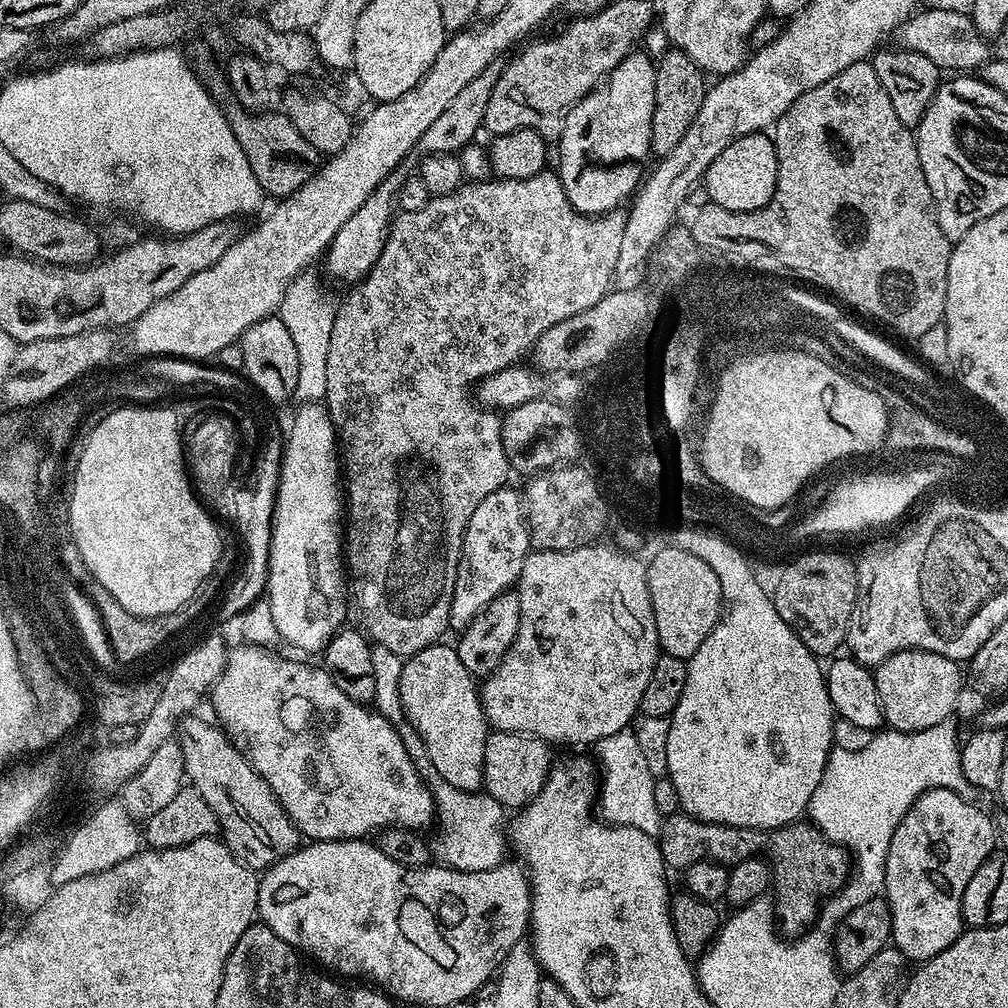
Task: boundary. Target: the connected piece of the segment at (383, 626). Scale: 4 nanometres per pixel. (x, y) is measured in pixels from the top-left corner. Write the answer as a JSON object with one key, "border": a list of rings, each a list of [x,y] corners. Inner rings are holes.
{"border":[[[552,170],[539,172],[534,174],[534,178],[526,178],[525,180],[492,178],[489,184],[471,184],[471,182],[468,182],[459,188],[457,192],[451,192],[449,196],[432,196],[424,209],[414,210],[413,212],[401,211],[393,219],[392,227],[388,229],[388,237],[378,262],[374,262],[374,266],[368,272],[368,275],[349,291],[353,292],[341,302],[340,309],[338,307],[335,309],[332,317],[332,329],[330,330],[330,350],[326,354],[326,394],[324,395],[324,400],[326,401],[328,415],[332,417],[332,425],[336,427],[339,447],[343,449],[342,468],[346,473],[346,568],[350,573],[351,591],[352,588],[356,591],[356,604],[360,607],[361,618],[364,619],[364,624],[362,623],[363,631],[370,637],[373,645],[390,650],[401,658],[407,658],[418,654],[418,650],[426,650],[431,644],[437,643],[443,637],[440,635],[449,631],[448,619],[450,618],[450,606],[454,598],[454,582],[458,574],[458,562],[462,554],[462,542],[466,534],[466,526],[470,522],[470,514],[474,514],[474,510],[478,510],[478,506],[482,503],[482,498],[487,498],[490,494],[494,494],[494,490],[505,487],[509,483],[508,459],[510,459],[510,456],[502,439],[501,417],[499,415],[496,417],[497,413],[495,411],[477,403],[473,393],[472,396],[468,393],[468,387],[471,384],[472,387],[479,385],[481,380],[496,374],[498,371],[502,371],[506,367],[519,365],[524,360],[522,359],[523,356],[527,352],[529,355],[530,350],[535,349],[537,340],[546,330],[550,330],[558,322],[562,322],[574,314],[582,314],[586,310],[590,310],[590,306],[594,306],[603,296],[608,295],[610,291],[608,283],[611,282],[612,276],[617,275],[616,263],[618,262],[618,250],[622,250],[624,217],[625,213],[620,210],[605,212],[603,216],[595,218],[583,216],[581,212],[576,212],[566,198],[559,175]]]}

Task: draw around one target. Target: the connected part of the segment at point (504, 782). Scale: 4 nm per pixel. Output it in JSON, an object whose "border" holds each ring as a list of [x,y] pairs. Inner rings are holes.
{"border":[[[489,731],[486,742],[486,754],[484,755],[484,782],[483,791],[491,795],[498,803],[504,805],[508,810],[519,810],[528,801],[533,800],[539,794],[544,784],[548,781],[548,771],[554,763],[553,749],[548,741],[538,736],[526,736],[522,732],[497,732]]]}

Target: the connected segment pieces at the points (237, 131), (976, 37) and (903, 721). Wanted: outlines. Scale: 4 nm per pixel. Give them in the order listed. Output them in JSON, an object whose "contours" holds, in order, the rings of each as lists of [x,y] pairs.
{"contours":[[[[232,106],[227,109],[226,115],[230,126],[234,130],[234,138],[238,138],[238,146],[246,154],[246,162],[250,162],[250,170],[254,170],[254,178],[258,178],[258,186],[269,197],[285,198],[292,196],[303,184],[312,179],[317,171],[318,154],[298,134],[287,115],[280,114],[276,120],[276,128],[270,121],[260,121],[257,115],[245,112],[239,106]]],[[[929,7],[925,12],[917,11],[899,25],[899,47],[909,48],[918,54],[926,54],[930,62],[934,62],[941,70],[948,70],[956,74],[965,70],[980,70],[988,63],[989,41],[978,32],[970,15],[956,14],[954,10],[934,10]]],[[[916,648],[909,652],[896,652],[875,665],[874,675],[880,709],[884,711],[884,724],[893,732],[921,732],[949,719],[956,708],[956,699],[960,696],[960,684],[962,688],[962,668],[957,661],[933,652],[919,652]]]]}

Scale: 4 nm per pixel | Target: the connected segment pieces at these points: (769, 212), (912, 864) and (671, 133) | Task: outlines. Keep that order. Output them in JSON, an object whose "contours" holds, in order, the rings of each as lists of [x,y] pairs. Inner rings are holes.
{"contours":[[[[861,62],[846,66],[846,70],[834,74],[834,78],[822,82],[822,86],[806,90],[806,94],[795,100],[776,120],[771,138],[776,144],[776,185],[770,202],[753,212],[731,212],[717,204],[708,203],[704,208],[696,210],[692,216],[694,218],[690,231],[693,241],[698,246],[704,246],[716,244],[720,236],[724,236],[724,240],[764,240],[764,250],[776,248],[776,253],[780,252],[780,260],[788,260],[788,264],[792,264],[792,268],[796,270],[797,281],[809,280],[809,285],[817,284],[818,287],[833,292],[828,294],[835,297],[841,305],[849,304],[854,311],[861,312],[870,319],[881,320],[886,327],[893,328],[900,336],[919,338],[926,334],[926,330],[941,323],[946,306],[946,282],[954,244],[946,238],[946,234],[942,234],[942,226],[938,226],[934,198],[930,194],[930,186],[926,186],[926,174],[922,174],[922,162],[918,158],[913,129],[907,128],[898,118],[898,114],[894,114],[890,94],[886,94],[886,86],[878,82],[878,74],[871,63]]],[[[931,788],[916,799],[914,806],[910,806],[902,822],[898,822],[894,838],[890,838],[882,896],[888,901],[892,919],[891,943],[908,962],[923,962],[942,954],[942,950],[949,948],[965,931],[962,914],[964,891],[970,878],[974,878],[974,870],[978,870],[978,866],[982,866],[984,859],[991,856],[997,847],[993,817],[964,798],[949,788]]],[[[679,50],[665,51],[664,55],[655,61],[655,65],[652,152],[663,158],[678,146],[678,142],[682,142],[682,138],[690,130],[690,124],[698,118],[698,110],[702,106],[706,91],[706,76],[685,52]]]]}

